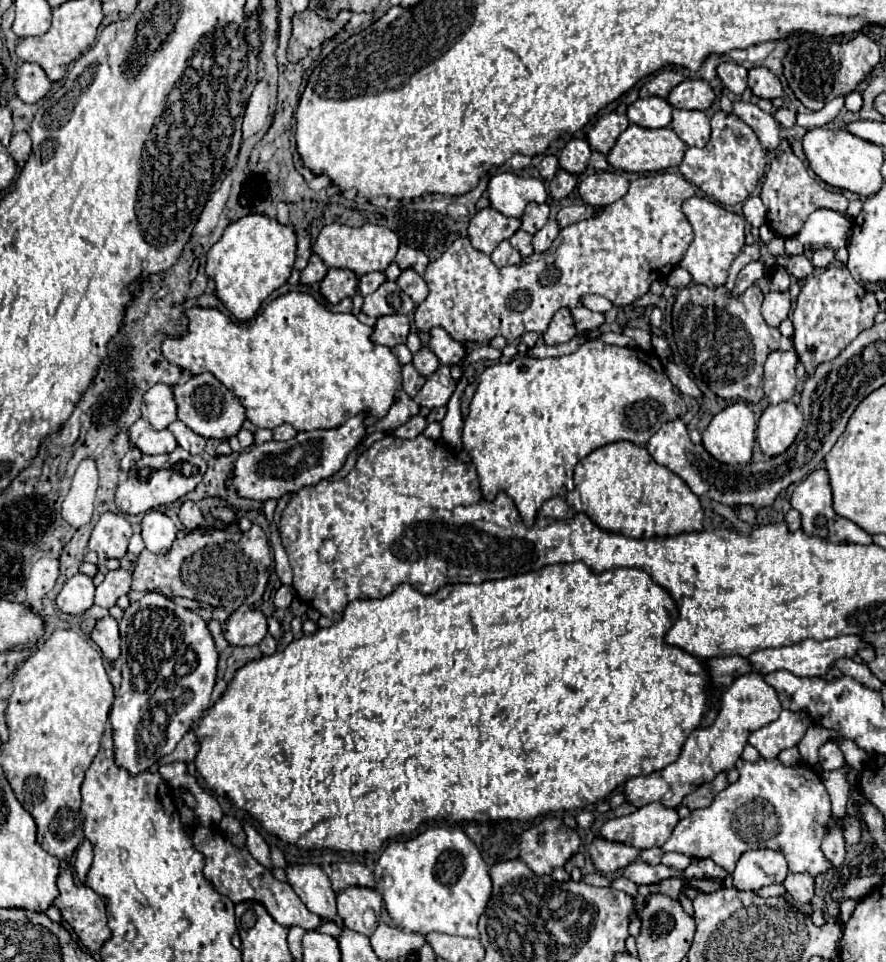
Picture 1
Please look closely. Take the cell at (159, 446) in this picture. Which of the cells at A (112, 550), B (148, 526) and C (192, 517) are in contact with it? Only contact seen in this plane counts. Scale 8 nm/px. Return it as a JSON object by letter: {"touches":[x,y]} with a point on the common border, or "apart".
{"A":"apart","B":"apart","C":"apart"}

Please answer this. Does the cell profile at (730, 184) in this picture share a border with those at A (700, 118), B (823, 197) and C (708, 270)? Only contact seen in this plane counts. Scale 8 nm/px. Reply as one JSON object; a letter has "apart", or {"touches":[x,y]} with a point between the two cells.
{"A":{"touches":[707,141]},"B":{"touches":[766,167]},"C":{"touches":[718,203]}}

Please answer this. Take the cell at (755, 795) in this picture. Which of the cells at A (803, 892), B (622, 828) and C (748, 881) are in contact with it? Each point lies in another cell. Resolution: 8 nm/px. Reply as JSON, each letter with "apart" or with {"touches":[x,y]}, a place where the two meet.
{"A":{"touches":[802,872]},"B":{"touches":[671,833]},"C":{"touches":[764,848]}}

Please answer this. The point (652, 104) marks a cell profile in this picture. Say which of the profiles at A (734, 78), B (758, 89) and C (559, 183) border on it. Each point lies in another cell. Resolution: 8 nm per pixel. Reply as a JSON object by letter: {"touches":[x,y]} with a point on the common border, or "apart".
{"A":"apart","B":"apart","C":"apart"}

